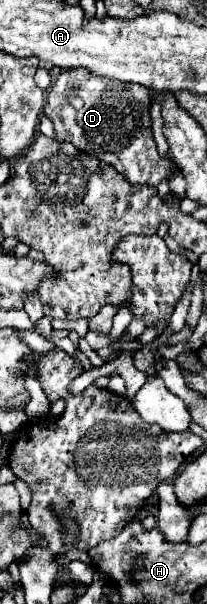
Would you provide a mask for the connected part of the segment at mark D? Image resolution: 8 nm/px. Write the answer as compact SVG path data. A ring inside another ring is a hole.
M67 68L49 90L43 112L53 122L59 142L71 142L81 152L113 166L131 184L157 186L171 178L175 170L171 160L161 156L155 146L149 116L151 100L153 92L145 86L99 78L85 68Z

